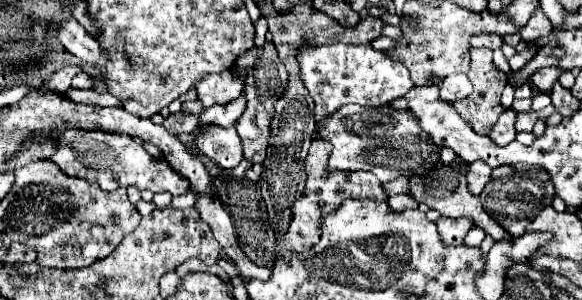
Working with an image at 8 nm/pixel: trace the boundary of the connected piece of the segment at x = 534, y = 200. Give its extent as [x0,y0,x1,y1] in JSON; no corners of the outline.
[480,166,554,236]

